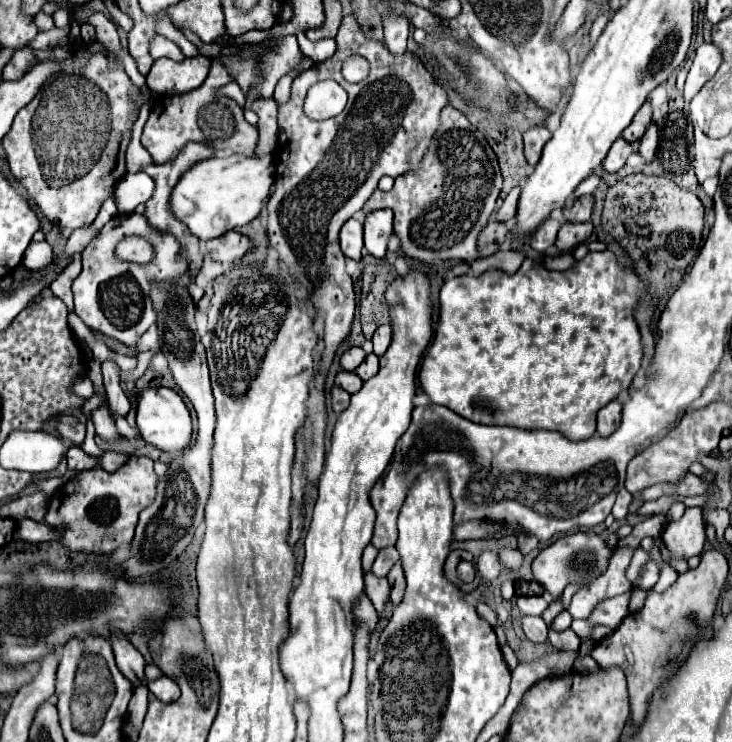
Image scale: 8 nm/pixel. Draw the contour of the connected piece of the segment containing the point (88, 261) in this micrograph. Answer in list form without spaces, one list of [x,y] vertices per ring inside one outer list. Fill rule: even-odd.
[[[140,213],[116,215],[102,227],[100,235],[82,253],[82,273],[72,283],[76,315],[90,329],[110,335],[128,347],[134,347],[138,339],[148,331],[148,327],[154,325],[158,319],[158,313],[154,311],[154,303],[150,299],[150,287],[154,283],[160,283],[164,287],[174,285],[176,279],[187,269],[186,262],[181,263],[180,259],[184,257],[180,253],[180,243],[174,235],[150,227],[148,219]],[[126,235],[142,235],[150,239],[156,249],[152,263],[134,265],[122,263],[114,257],[116,243]]]

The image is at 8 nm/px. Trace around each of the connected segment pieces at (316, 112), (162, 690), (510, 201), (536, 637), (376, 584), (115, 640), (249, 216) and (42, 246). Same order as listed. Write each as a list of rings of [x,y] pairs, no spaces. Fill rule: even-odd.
[[[320,81],[310,87],[306,95],[304,111],[310,119],[330,119],[344,111],[346,101],[348,101],[348,95],[338,83]]]
[[[166,675],[150,681],[150,683],[148,683],[148,689],[150,689],[162,703],[172,703],[172,701],[176,701],[176,699],[180,697],[178,685],[176,685],[170,677],[166,677]]]
[[[514,187],[514,189],[508,193],[508,197],[504,199],[502,207],[500,207],[500,209],[498,209],[498,213],[496,213],[496,219],[498,219],[500,223],[506,223],[508,219],[512,219],[512,217],[516,215],[518,195],[520,195],[520,187]]]
[[[524,617],[522,629],[524,629],[526,637],[534,643],[544,643],[548,639],[548,625],[544,623],[542,617]]]
[[[368,573],[364,577],[364,585],[366,585],[366,595],[374,603],[378,615],[382,615],[388,599],[390,599],[390,583],[388,583],[388,579],[386,577],[376,577],[374,573]]]
[[[114,633],[114,635],[110,637],[110,643],[112,643],[114,655],[116,655],[116,665],[118,665],[118,669],[120,669],[132,683],[136,683],[138,677],[144,675],[144,667],[146,667],[144,657],[134,649],[134,645],[132,645],[124,635]]]
[[[230,155],[230,157],[210,157],[196,167],[188,169],[178,185],[172,191],[172,211],[174,215],[188,225],[192,235],[202,241],[216,239],[234,227],[242,227],[254,221],[260,215],[264,201],[270,195],[270,187],[274,185],[274,161],[272,155],[264,157],[246,157],[246,155]]]
[[[42,241],[42,243],[30,243],[30,247],[24,253],[22,265],[26,269],[30,269],[30,271],[40,271],[46,265],[50,265],[52,261],[54,261],[52,249],[50,249],[50,245],[46,241]]]

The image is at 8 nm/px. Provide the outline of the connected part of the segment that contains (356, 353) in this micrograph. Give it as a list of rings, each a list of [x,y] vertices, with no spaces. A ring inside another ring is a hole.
[[[352,347],[352,349],[348,349],[348,351],[342,355],[340,365],[342,365],[342,369],[346,369],[346,371],[354,371],[354,369],[362,363],[364,357],[366,357],[364,349],[360,349],[360,347]]]

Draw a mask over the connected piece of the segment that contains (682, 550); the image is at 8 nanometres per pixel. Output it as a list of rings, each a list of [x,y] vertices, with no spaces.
[[[690,507],[684,511],[680,521],[668,523],[662,531],[662,541],[676,557],[700,555],[706,541],[702,509]]]

